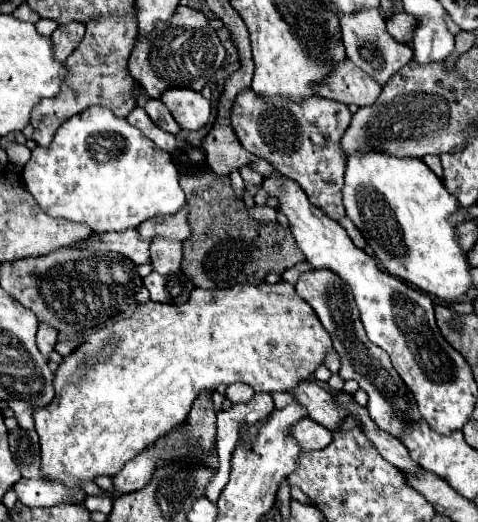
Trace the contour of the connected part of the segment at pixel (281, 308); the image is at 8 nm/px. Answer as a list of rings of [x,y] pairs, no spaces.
[[[278,281],[274,285],[270,285],[270,283],[260,283],[260,285],[244,283],[244,285],[234,285],[232,289],[194,289],[190,299],[186,303],[182,303],[182,305],[146,301],[146,303],[138,305],[138,309],[134,311],[134,315],[130,319],[119,320],[110,326],[92,331],[86,335],[74,351],[74,355],[64,357],[64,361],[60,363],[58,371],[54,373],[56,395],[54,395],[52,403],[48,403],[46,407],[38,407],[38,411],[34,413],[36,433],[40,437],[40,447],[42,447],[42,477],[62,481],[66,487],[70,487],[72,491],[78,493],[74,497],[74,503],[82,503],[84,501],[84,493],[78,487],[80,479],[90,479],[92,481],[98,475],[108,475],[108,477],[116,475],[124,467],[126,461],[134,459],[140,451],[144,451],[148,445],[152,445],[160,435],[164,435],[166,431],[170,431],[176,425],[180,425],[188,417],[190,405],[198,397],[198,393],[202,389],[216,391],[216,387],[220,383],[232,385],[232,383],[240,381],[240,383],[248,383],[254,391],[266,391],[266,393],[292,391],[302,379],[312,377],[312,373],[324,363],[324,359],[326,359],[326,355],[330,351],[332,351],[332,343],[330,343],[328,331],[322,327],[320,319],[314,315],[314,309],[296,293],[294,285],[288,283],[288,281]]]

